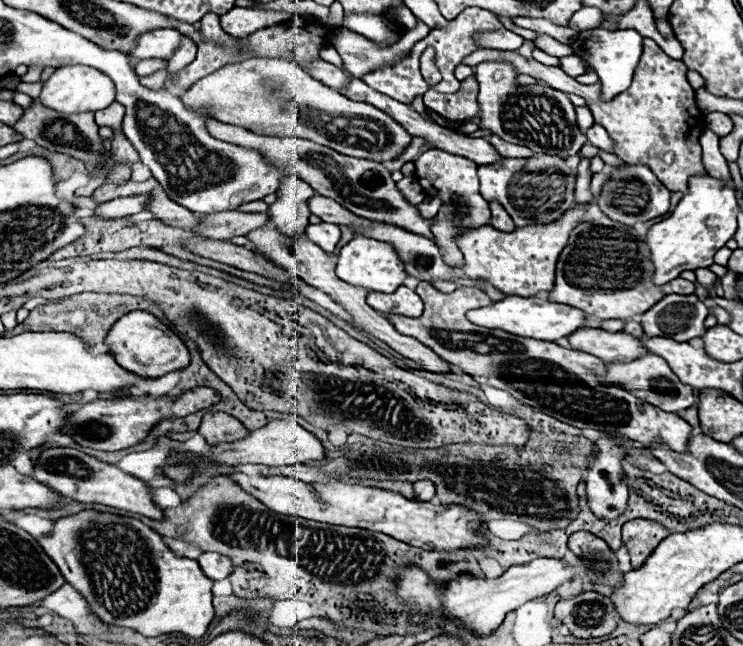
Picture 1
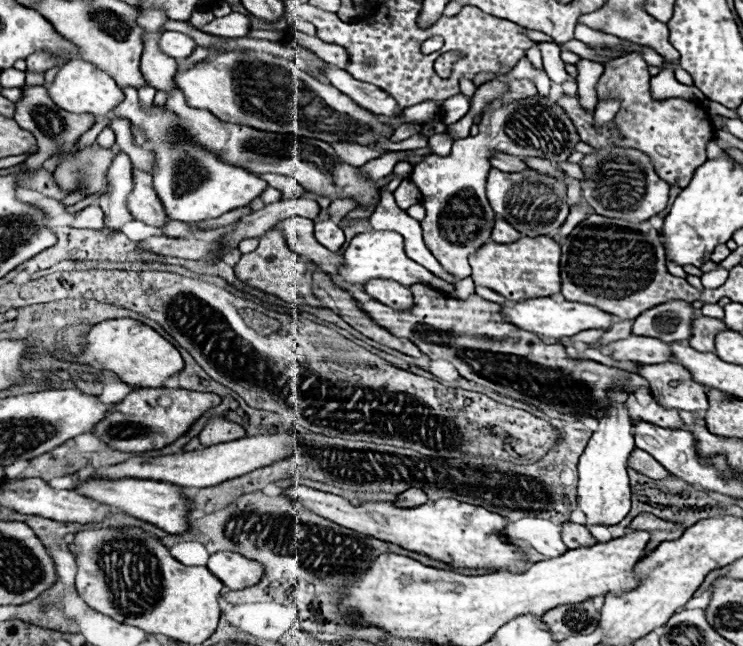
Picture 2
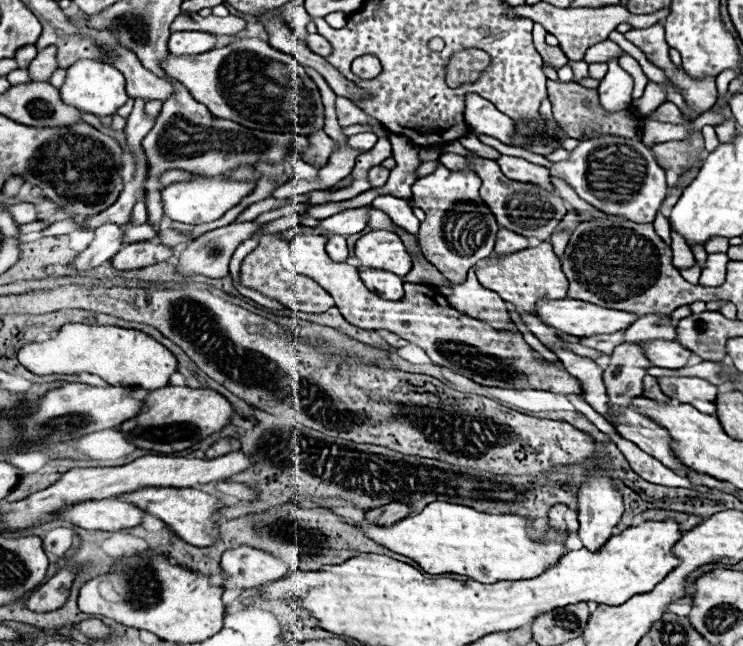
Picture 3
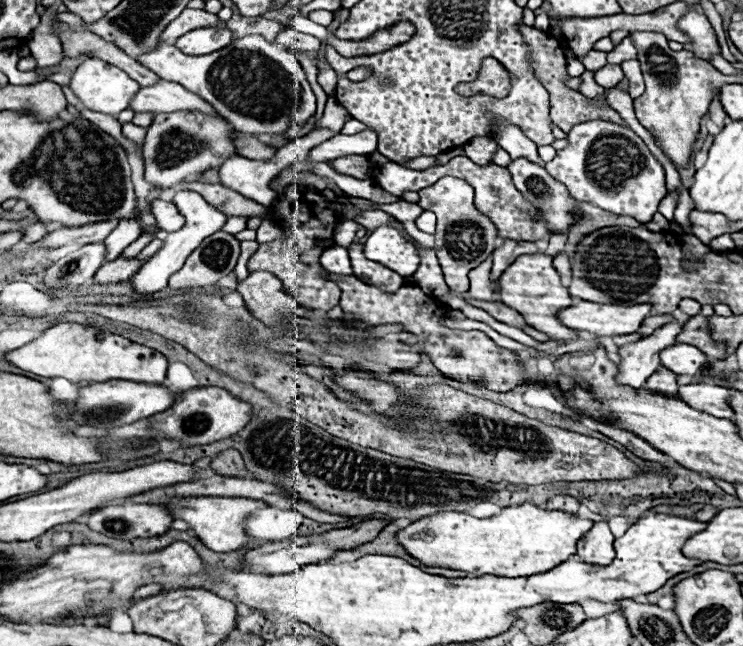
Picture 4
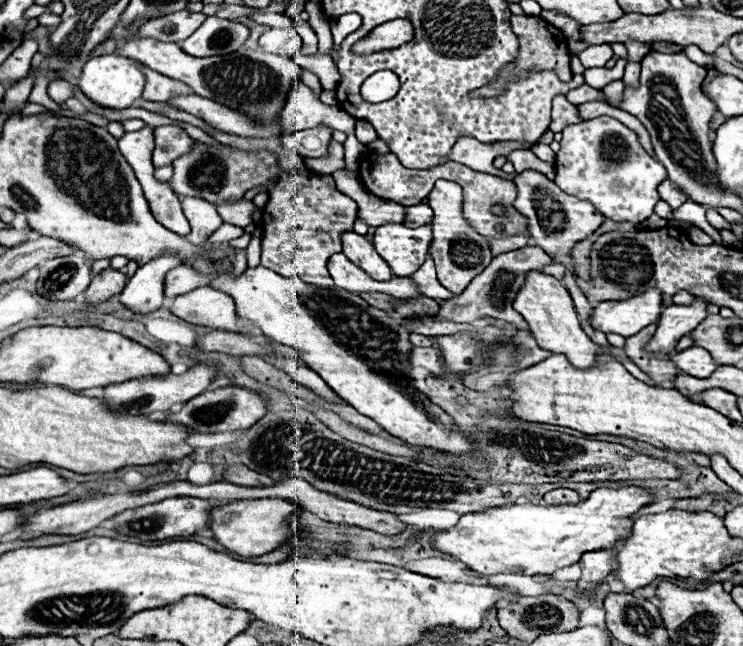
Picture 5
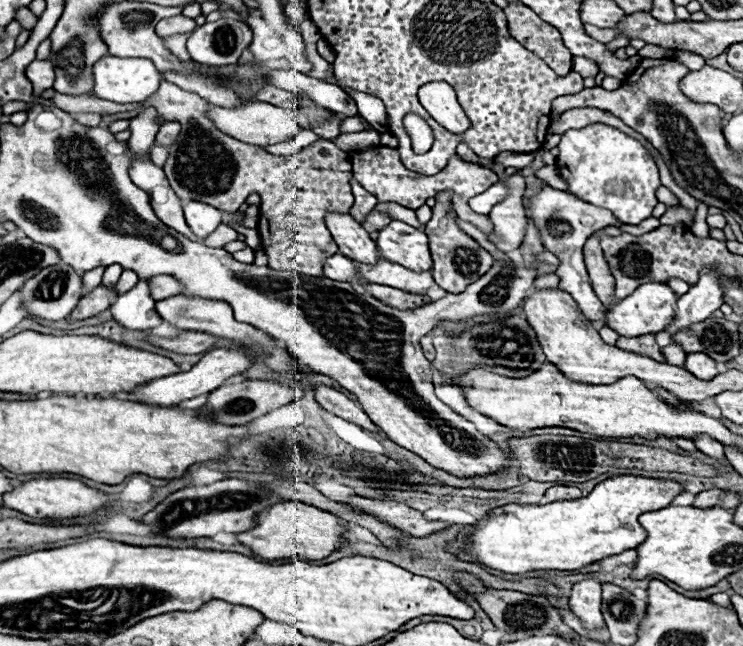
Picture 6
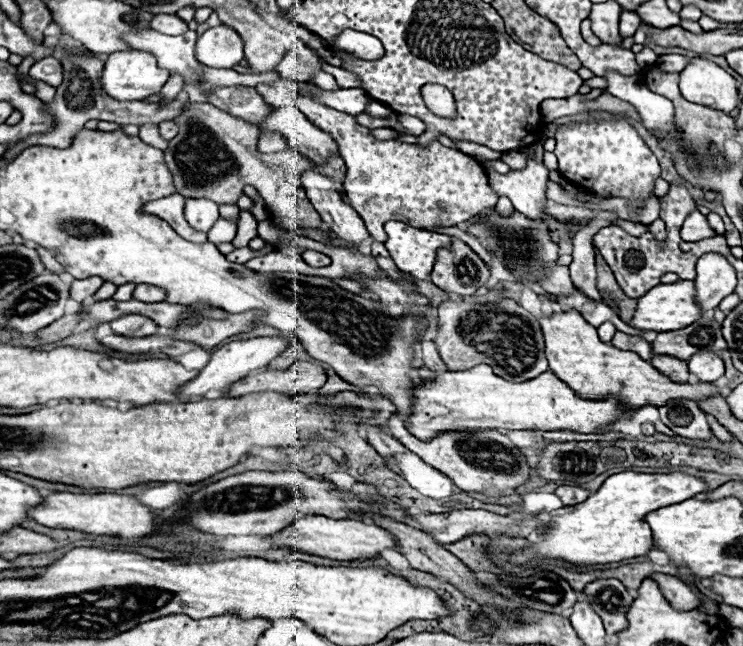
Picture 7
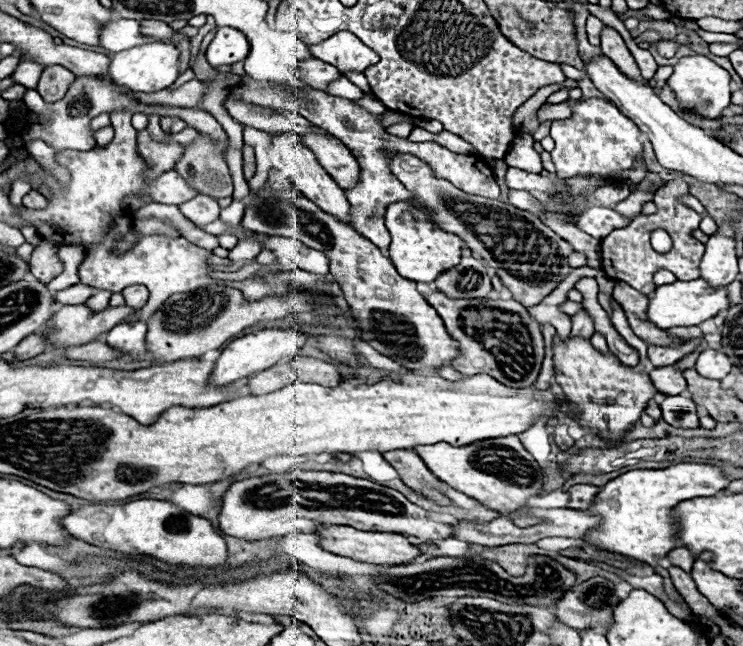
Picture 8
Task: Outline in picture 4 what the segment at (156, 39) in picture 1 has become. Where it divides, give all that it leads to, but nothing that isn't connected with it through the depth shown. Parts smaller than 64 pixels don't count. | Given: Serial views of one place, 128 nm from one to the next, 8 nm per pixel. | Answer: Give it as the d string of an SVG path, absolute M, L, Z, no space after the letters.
M220 24L220 26L190 30L188 34L180 36L174 42L174 46L180 48L182 52L186 52L186 54L202 56L202 54L216 52L216 50L228 46L230 42L232 42L232 32L224 24Z

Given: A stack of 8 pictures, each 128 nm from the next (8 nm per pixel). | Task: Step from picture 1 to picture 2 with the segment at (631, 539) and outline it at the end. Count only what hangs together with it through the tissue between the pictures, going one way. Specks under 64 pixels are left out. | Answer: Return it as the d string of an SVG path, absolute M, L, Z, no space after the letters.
M640 514L640 516L636 516L626 530L628 532L634 532L634 530L646 530L646 532L650 532L650 542L648 542L648 548L646 548L648 554L660 542L664 542L664 540L676 540L676 536L680 536L680 532L684 532L684 528L680 524L656 518L652 514Z

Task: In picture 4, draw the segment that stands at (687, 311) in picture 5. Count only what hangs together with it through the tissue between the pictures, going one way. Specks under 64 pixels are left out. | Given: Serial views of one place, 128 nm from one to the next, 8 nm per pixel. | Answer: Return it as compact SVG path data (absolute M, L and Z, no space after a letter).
M684 320L670 322L658 328L648 338L620 346L618 354L622 362L618 364L616 382L624 386L632 386L636 390L642 388L648 376L652 376L652 372L660 368L660 358L656 356L656 352L660 352L660 348L668 348L668 344L676 344L676 336L682 332L682 324Z

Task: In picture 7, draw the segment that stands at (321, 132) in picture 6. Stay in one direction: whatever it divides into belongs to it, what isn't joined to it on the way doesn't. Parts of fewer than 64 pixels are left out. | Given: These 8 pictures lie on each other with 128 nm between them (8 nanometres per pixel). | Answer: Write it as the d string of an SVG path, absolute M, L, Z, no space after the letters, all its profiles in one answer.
M292 80L258 84L256 92L270 106L296 106L314 126L334 138L348 168L344 192L350 200L350 206L360 214L374 240L386 240L384 224L388 220L400 220L418 228L436 228L436 224L456 226L476 216L484 208L484 198L488 198L490 184L484 168L472 156L444 148L440 142L418 148L414 144L396 140L374 140L370 130L360 126L354 116L336 112L334 108L324 108L322 104L308 100L308 96L302 94L300 84Z

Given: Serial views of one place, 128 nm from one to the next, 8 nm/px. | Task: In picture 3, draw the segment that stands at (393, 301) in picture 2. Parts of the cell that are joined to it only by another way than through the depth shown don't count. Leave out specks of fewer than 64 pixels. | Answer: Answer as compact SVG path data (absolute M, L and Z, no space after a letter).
M360 270L360 278L364 280L366 288L380 294L386 300L402 300L404 298L404 288L402 288L402 280L400 276L392 276L392 272L380 272L380 270Z

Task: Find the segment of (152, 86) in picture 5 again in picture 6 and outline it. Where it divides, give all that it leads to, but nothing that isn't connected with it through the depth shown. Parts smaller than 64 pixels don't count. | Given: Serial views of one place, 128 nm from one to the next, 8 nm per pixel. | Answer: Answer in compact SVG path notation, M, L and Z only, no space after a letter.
M162 80L158 92L146 100L146 106L156 108L162 118L182 124L180 140L168 148L168 160L164 164L166 178L180 200L198 200L224 212L236 212L250 194L260 194L264 218L260 236L266 238L262 250L268 256L268 268L324 276L324 260L338 252L324 218L328 212L346 214L354 204L348 184L352 164L346 152L328 140L318 140L292 156L274 156L262 146L244 144L222 134L204 118L204 110L208 110L204 98L166 80Z

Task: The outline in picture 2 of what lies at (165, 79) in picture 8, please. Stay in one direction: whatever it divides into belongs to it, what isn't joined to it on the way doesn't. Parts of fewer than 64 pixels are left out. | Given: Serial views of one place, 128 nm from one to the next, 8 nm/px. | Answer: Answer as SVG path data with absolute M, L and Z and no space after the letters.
M70 60L64 66L60 66L54 82L48 86L48 96L62 110L68 110L74 114L88 112L94 116L110 114L116 108L116 104L120 104L124 100L124 94L122 94L120 86L114 82L114 78L84 60Z

